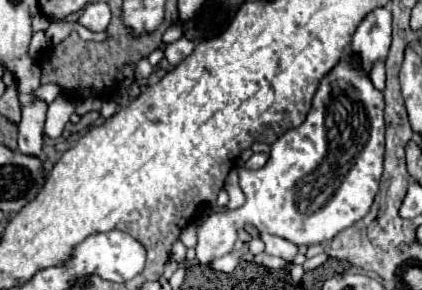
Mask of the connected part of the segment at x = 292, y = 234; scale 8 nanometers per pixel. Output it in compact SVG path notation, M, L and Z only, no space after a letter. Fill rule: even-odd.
M341 60L319 84L313 98L313 108L309 110L305 122L297 128L287 130L273 146L269 162L259 170L237 168L241 188L245 192L245 204L229 212L213 212L203 220L193 222L197 228L196 258L200 265L209 264L216 258L233 250L237 240L237 230L243 224L253 224L263 234L275 234L301 244L321 244L331 240L341 230L353 226L361 220L375 198L377 184L383 170L385 152L385 120L383 120L383 94L375 90L369 76L349 60Z

